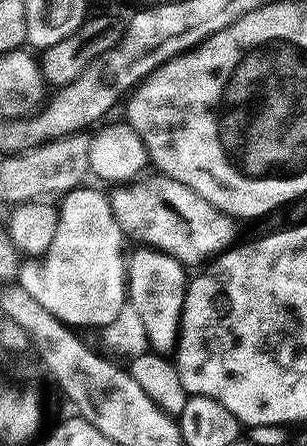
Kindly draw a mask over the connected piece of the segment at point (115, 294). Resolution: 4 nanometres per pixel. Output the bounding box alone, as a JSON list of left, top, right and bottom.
[20,185,128,329]

